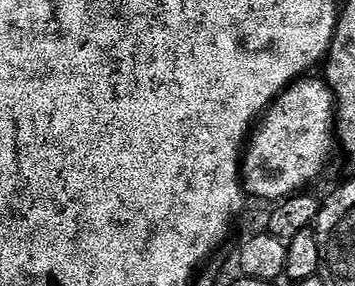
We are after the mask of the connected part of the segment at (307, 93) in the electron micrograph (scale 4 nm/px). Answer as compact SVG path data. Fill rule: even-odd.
M316 74L301 76L265 110L246 141L240 161L245 193L279 202L311 189L332 160L335 135L336 98L328 81Z

